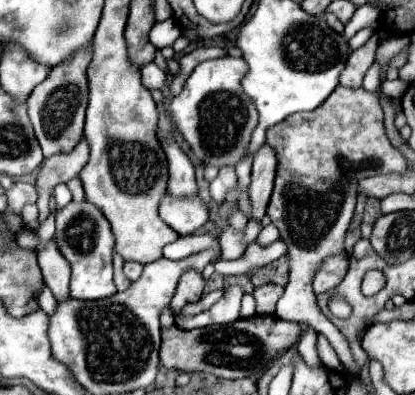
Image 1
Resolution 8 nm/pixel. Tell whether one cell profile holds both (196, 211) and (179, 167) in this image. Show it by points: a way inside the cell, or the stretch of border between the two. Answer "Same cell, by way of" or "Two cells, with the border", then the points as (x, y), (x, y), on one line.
Two cells, with the border (167, 193), (171, 193), (171, 196), (174, 197), (183, 198), (190, 198), (198, 195)

